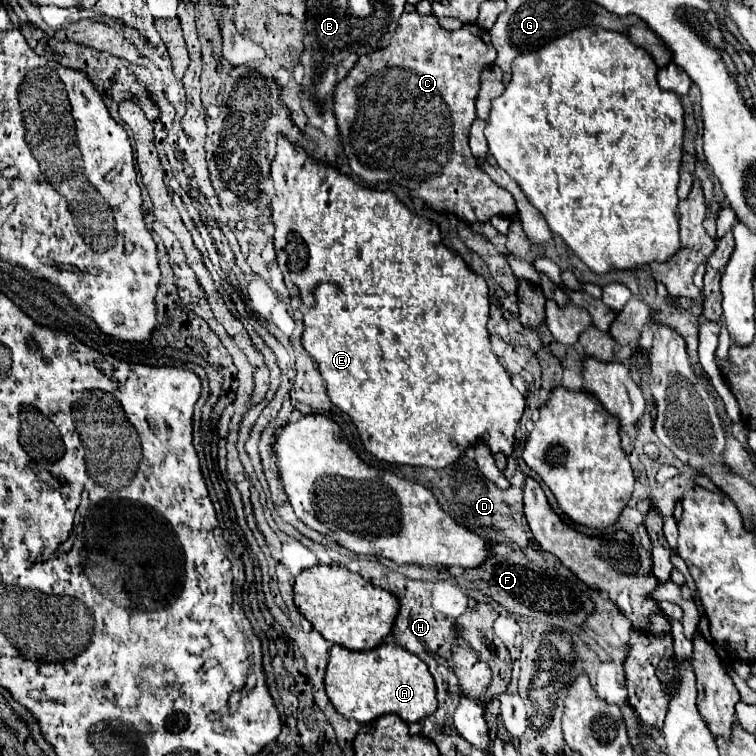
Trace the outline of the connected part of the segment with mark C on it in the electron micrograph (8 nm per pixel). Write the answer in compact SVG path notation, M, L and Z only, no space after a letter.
M405 12L389 46L359 56L353 70L335 88L333 114L351 170L369 186L399 184L411 198L423 200L425 206L435 212L453 214L469 226L489 222L493 216L513 216L517 212L513 196L477 168L467 142L469 128L477 118L475 98L479 92L479 76L493 64L495 56L489 32L477 24L445 30L433 14Z

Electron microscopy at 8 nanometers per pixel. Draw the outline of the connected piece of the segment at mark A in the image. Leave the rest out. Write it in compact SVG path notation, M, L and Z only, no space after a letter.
M333 644L329 650L325 692L339 714L361 724L383 714L397 714L403 722L417 722L437 710L435 682L427 666L399 644L379 644L367 652L353 652Z

